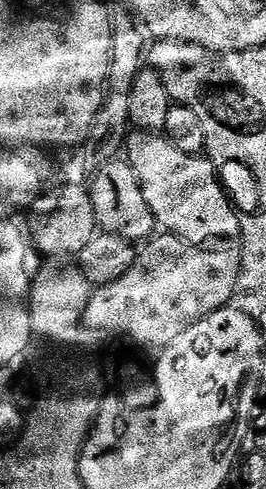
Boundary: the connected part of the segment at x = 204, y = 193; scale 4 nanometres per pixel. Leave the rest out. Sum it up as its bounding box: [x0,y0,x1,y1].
[128,131,240,246]

